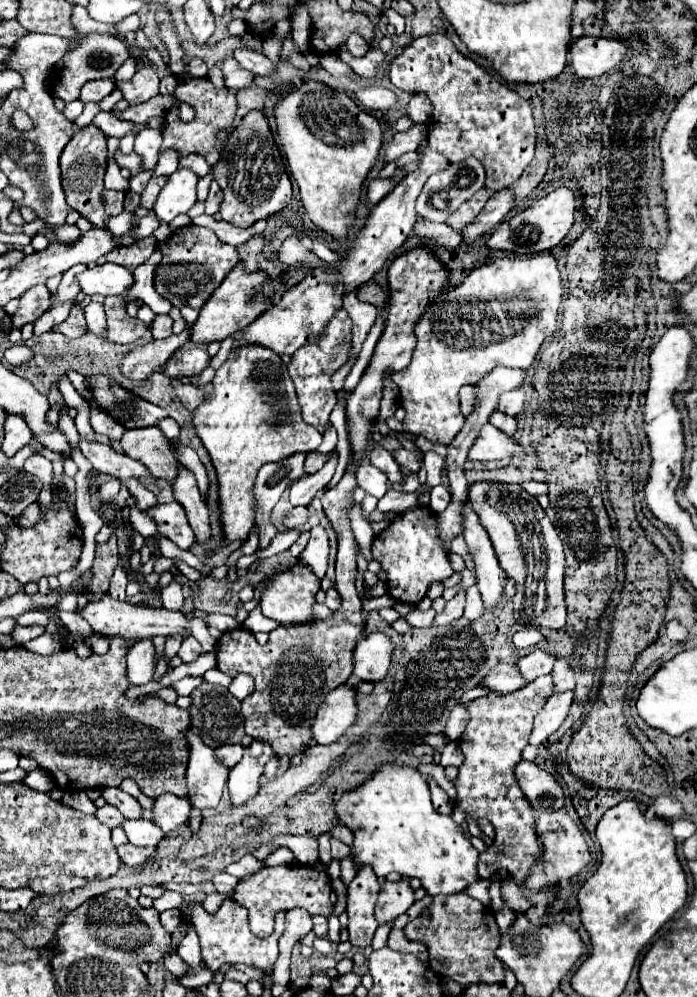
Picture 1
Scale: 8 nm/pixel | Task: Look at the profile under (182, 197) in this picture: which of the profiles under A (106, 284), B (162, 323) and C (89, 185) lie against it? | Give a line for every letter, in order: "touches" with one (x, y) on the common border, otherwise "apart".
A: apart
B: apart
C: apart

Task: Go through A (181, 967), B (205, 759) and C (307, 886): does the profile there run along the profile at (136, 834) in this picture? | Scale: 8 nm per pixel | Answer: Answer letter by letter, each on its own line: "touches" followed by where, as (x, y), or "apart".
A: apart
B: apart
C: apart

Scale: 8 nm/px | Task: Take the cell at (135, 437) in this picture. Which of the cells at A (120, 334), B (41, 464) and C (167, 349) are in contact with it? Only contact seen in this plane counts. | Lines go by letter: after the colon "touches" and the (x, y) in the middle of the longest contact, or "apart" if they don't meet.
A: apart
B: apart
C: apart

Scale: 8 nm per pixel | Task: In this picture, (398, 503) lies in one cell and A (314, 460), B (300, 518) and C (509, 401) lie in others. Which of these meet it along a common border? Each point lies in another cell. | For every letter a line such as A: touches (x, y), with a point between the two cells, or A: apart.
A: apart
B: apart
C: apart

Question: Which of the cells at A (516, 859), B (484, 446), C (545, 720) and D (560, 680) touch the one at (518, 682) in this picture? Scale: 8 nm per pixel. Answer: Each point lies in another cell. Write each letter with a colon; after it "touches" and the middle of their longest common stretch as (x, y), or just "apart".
A: touches (509, 691)
B: apart
C: apart
D: apart

